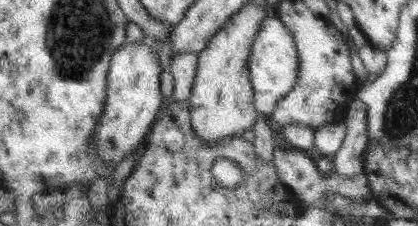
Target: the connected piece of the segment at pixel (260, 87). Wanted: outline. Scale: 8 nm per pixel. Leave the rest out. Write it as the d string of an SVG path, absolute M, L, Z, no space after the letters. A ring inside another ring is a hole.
M279 19L263 20L261 29L253 40L247 67L254 91L255 109L260 115L270 115L277 102L296 84L299 71L299 58L293 36Z

